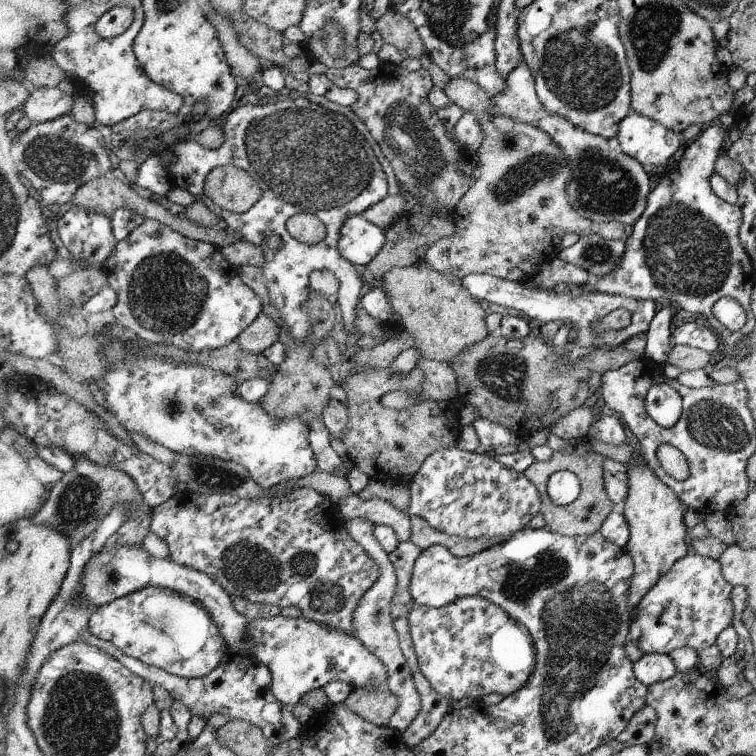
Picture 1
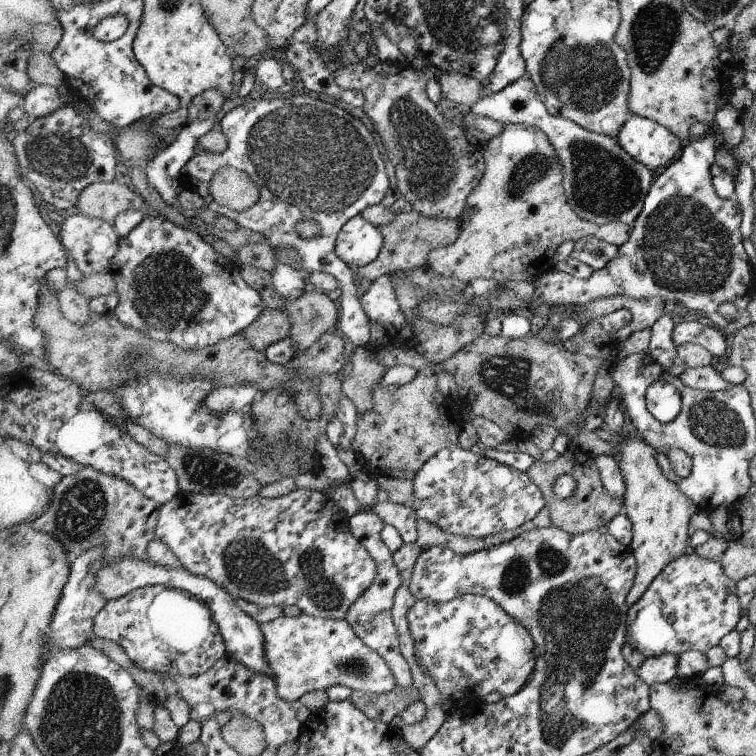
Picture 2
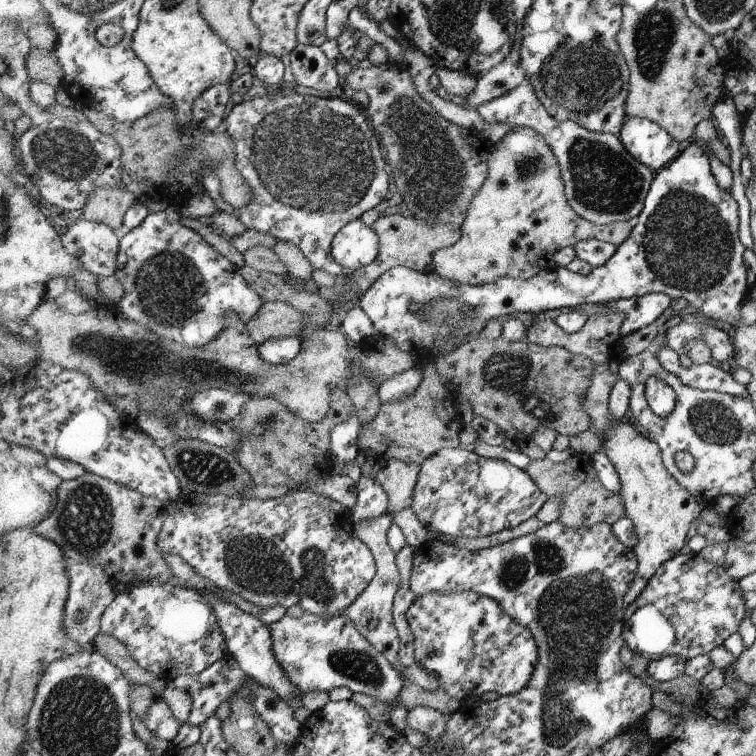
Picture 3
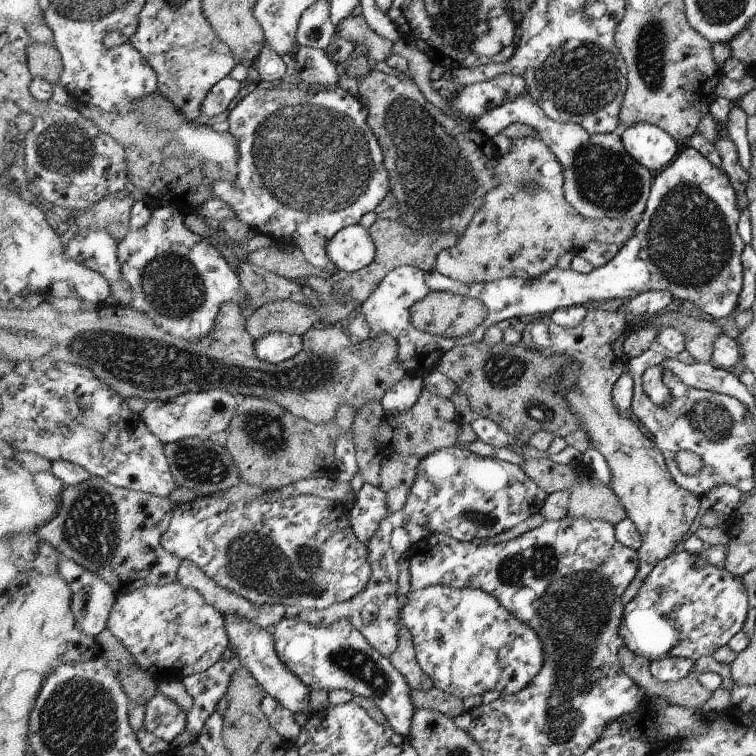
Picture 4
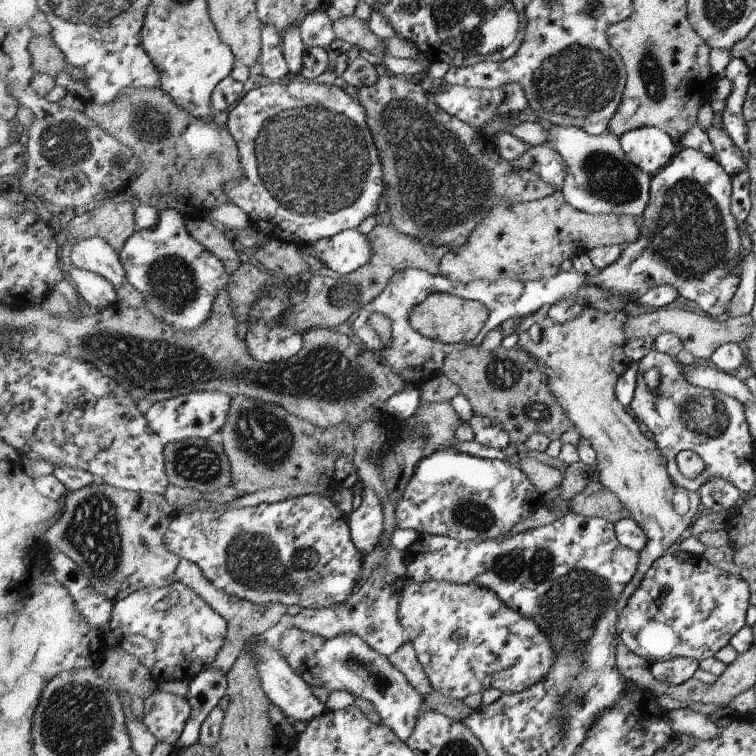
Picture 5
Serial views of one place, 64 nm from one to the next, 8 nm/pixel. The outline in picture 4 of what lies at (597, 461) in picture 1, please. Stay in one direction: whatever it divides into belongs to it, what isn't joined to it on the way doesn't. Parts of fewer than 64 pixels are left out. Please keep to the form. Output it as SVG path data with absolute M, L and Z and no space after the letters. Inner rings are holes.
M530 457L524 460L522 468L547 494L559 490L568 490L569 496L568 515L573 519L584 517L590 520L608 521L615 525L627 517L626 508L620 502L618 495L605 485L600 479L594 478L590 468L586 464L559 465L548 459L535 459Z

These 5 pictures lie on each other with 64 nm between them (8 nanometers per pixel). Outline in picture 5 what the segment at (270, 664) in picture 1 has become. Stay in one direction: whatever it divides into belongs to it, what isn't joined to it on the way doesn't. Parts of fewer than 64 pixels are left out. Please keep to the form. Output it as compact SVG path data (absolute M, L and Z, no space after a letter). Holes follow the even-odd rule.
M296 627L282 636L280 653L300 677L311 686L325 686L327 690L348 691L355 697L366 699L374 705L381 723L391 727L402 742L407 742L418 717L424 710L424 696L397 671L387 657L370 648L359 636L344 633L327 639L322 635L301 631Z

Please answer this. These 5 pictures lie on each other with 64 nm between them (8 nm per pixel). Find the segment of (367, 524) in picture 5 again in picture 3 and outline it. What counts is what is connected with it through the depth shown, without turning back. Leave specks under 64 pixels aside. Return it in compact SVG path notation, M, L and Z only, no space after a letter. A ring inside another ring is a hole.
M361 476L356 488L357 501L351 508L354 523L362 523L367 519L375 519L388 514L387 492L377 480Z

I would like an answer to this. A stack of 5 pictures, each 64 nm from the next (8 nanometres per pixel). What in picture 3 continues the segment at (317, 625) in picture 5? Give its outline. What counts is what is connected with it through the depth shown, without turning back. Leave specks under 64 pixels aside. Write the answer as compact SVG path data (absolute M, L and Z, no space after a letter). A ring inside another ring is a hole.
M386 514L375 519L367 519L362 523L354 523L353 527L362 542L367 543L375 559L375 578L371 584L360 593L359 597L343 610L345 614L358 629L358 632L366 638L370 644L381 652L388 662L399 672L399 675L406 681L405 673L399 664L397 654L399 652L399 634L393 621L393 600L399 589L401 576L396 564L395 552L390 548L387 541L388 529L393 525L391 516Z

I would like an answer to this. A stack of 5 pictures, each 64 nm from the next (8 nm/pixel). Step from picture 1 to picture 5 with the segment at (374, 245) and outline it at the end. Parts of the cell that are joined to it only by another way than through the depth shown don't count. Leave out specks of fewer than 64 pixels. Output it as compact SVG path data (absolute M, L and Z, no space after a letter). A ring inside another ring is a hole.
M346 229L332 238L316 241L315 245L300 247L302 254L318 258L324 268L341 276L364 266L371 257L371 243L357 229Z

